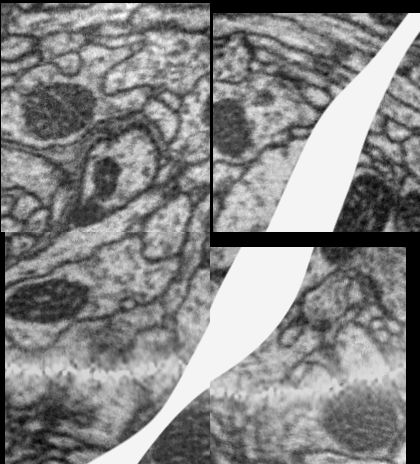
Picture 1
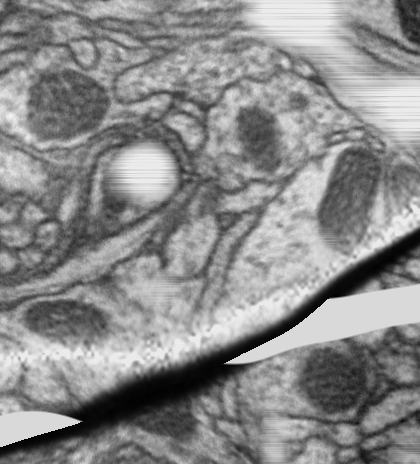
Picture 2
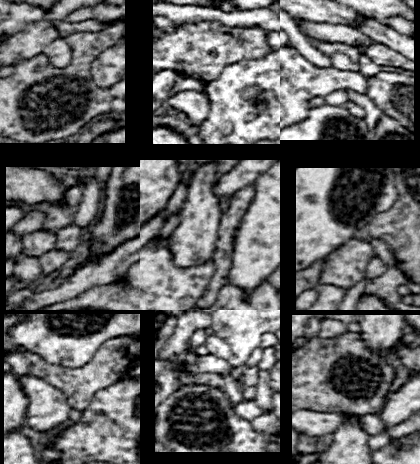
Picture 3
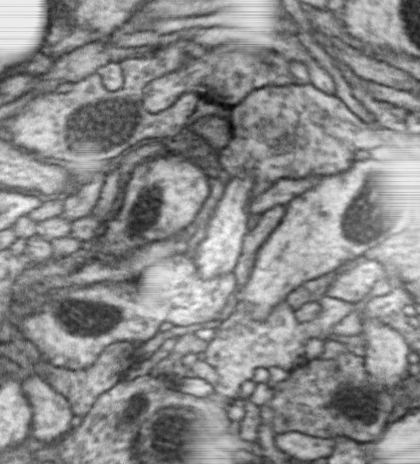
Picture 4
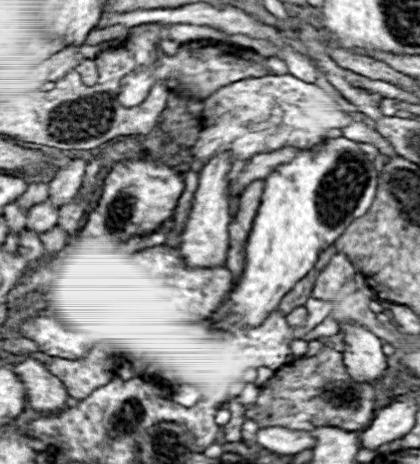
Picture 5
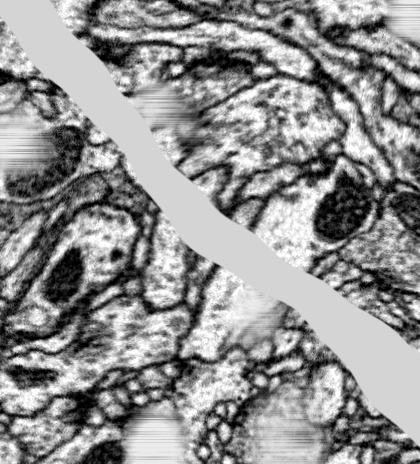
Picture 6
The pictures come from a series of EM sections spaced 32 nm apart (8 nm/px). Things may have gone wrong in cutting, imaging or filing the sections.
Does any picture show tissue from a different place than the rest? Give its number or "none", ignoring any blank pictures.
none

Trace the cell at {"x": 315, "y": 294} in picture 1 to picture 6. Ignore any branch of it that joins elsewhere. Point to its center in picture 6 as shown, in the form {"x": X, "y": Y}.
{"x": 342, "y": 273}

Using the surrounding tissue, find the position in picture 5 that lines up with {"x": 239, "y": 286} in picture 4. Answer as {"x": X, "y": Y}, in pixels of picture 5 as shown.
{"x": 235, "y": 285}

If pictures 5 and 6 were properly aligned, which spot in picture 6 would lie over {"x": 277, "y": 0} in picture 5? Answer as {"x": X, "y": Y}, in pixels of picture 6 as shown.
{"x": 264, "y": 2}

